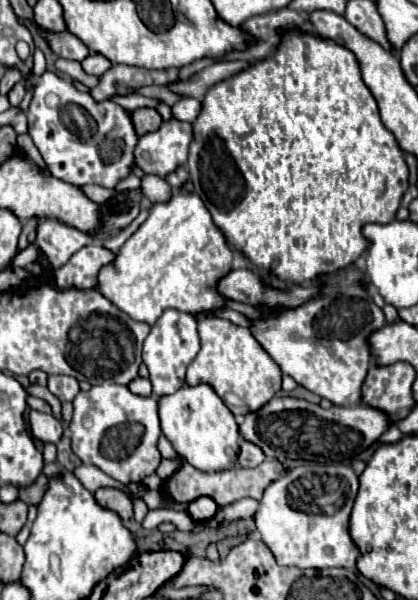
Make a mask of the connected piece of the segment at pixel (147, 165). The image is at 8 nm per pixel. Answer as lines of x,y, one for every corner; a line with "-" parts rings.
177,119
163,121
163,125
139,137
135,147
135,161
145,173
167,177
177,167
187,163
187,147
191,141
191,123

